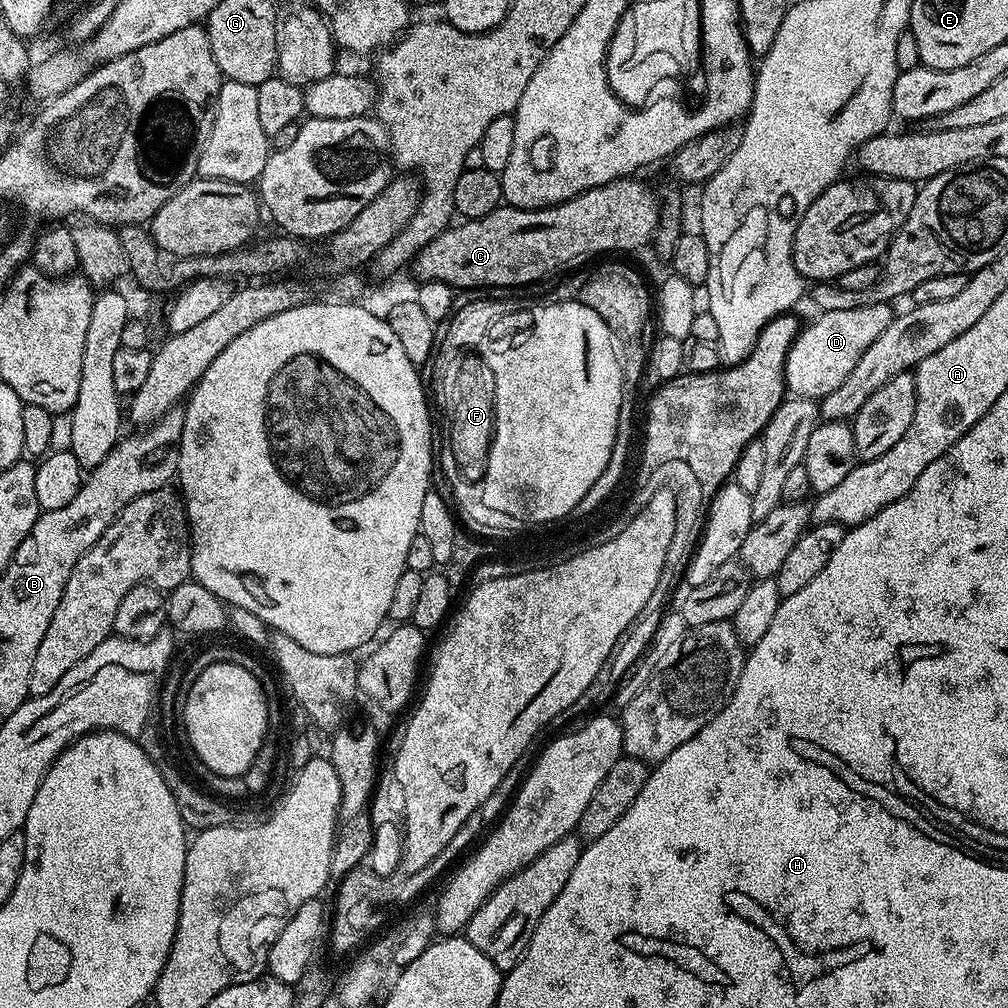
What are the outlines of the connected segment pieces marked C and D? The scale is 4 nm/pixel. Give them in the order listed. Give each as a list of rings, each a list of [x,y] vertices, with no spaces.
[[[640,178],[615,180],[601,188],[591,188],[552,208],[514,208],[501,206],[477,220],[464,220],[450,226],[434,238],[416,256],[417,281],[437,280],[451,284],[457,290],[516,290],[519,284],[536,284],[551,272],[567,266],[579,256],[592,256],[595,252],[616,252],[619,248],[640,248],[653,239],[659,224],[658,196]]]
[[[880,304],[861,306],[854,310],[830,310],[820,312],[817,320],[812,320],[809,324],[805,323],[790,346],[788,357],[785,359],[784,382],[787,391],[793,397],[819,402],[826,394],[830,394],[830,390],[838,390],[838,386],[846,382],[850,370],[858,366],[858,358],[862,358],[870,342],[874,342],[874,338],[878,338],[878,334],[882,334],[882,330],[890,326],[894,315],[893,309],[890,309],[892,308],[888,304]]]

